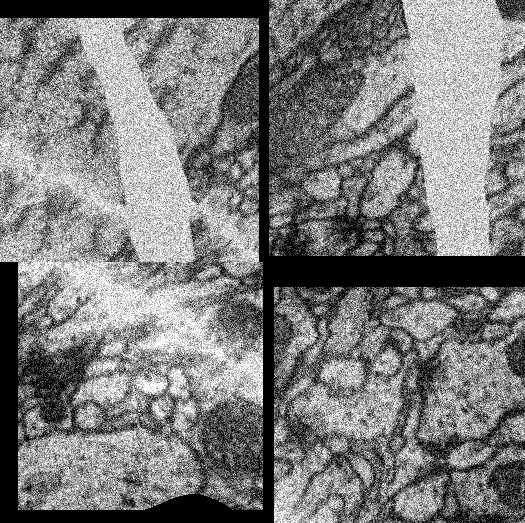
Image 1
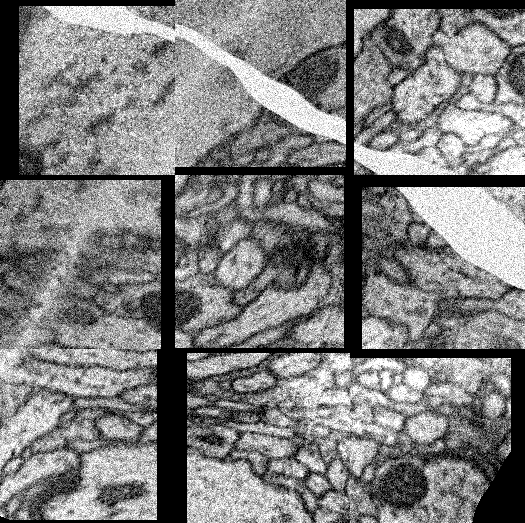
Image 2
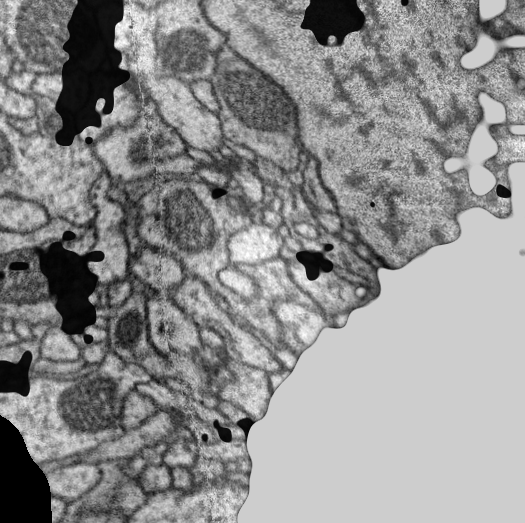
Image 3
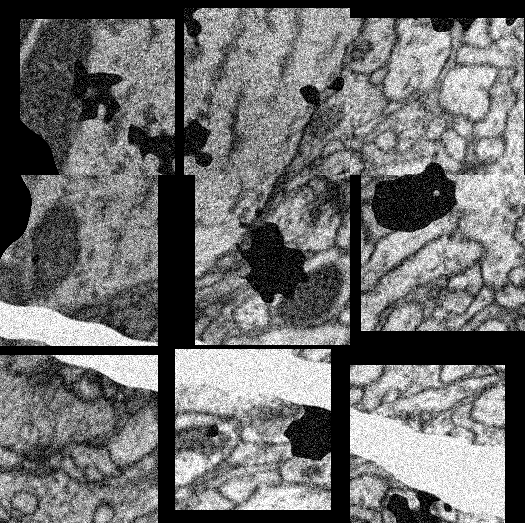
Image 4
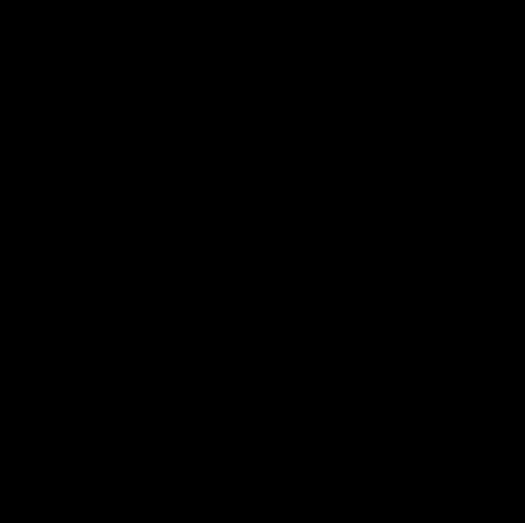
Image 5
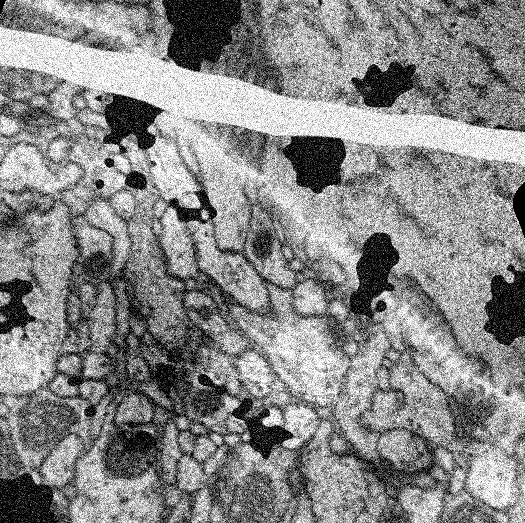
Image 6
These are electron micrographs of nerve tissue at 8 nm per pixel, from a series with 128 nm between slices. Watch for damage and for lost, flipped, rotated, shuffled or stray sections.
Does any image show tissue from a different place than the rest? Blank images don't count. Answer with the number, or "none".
none

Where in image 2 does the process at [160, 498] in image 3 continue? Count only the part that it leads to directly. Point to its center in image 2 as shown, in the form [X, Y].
[142, 498]

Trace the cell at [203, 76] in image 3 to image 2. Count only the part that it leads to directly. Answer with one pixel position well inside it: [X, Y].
[404, 42]

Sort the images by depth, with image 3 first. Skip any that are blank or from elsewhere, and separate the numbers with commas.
3, 6, 1, 2, 4

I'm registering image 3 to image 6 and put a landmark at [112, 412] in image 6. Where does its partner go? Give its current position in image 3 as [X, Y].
[126, 430]

